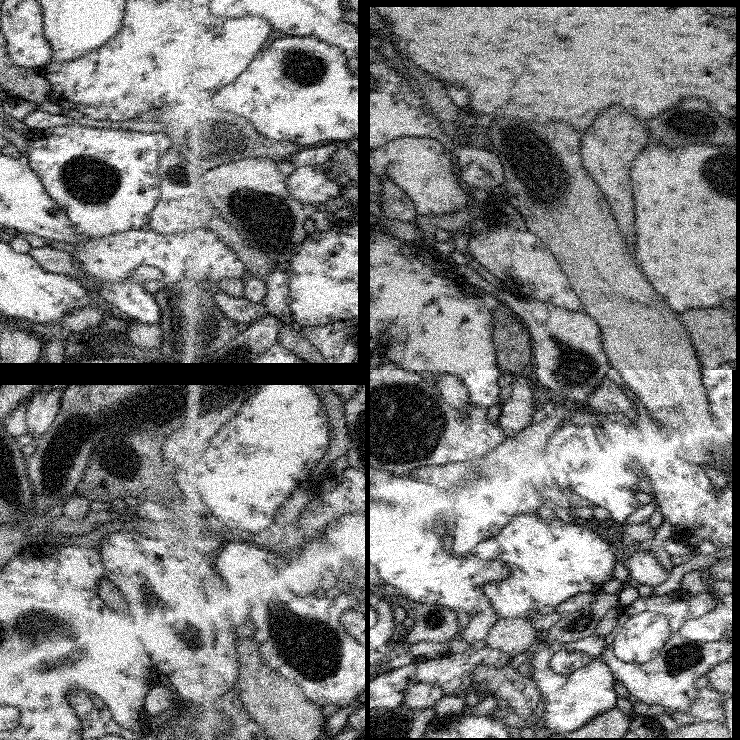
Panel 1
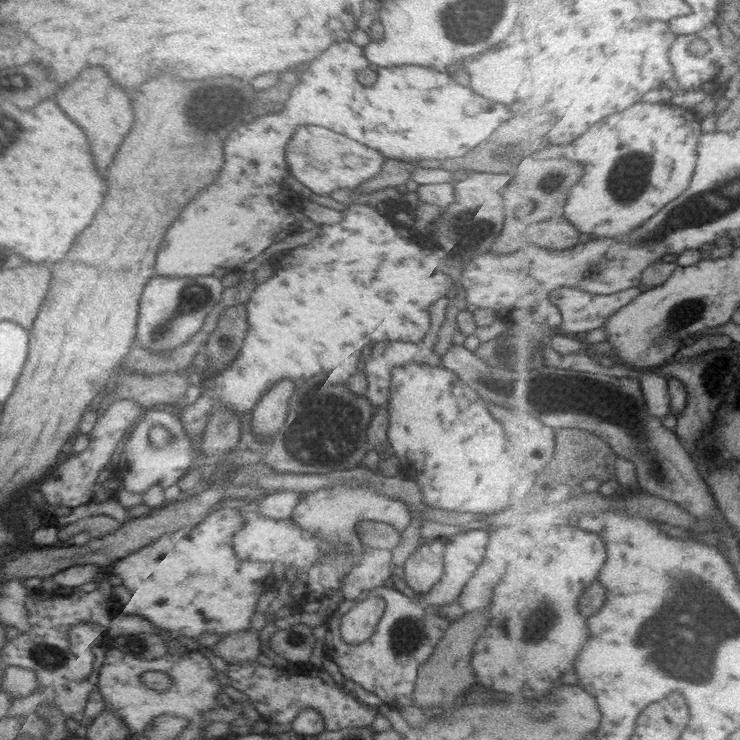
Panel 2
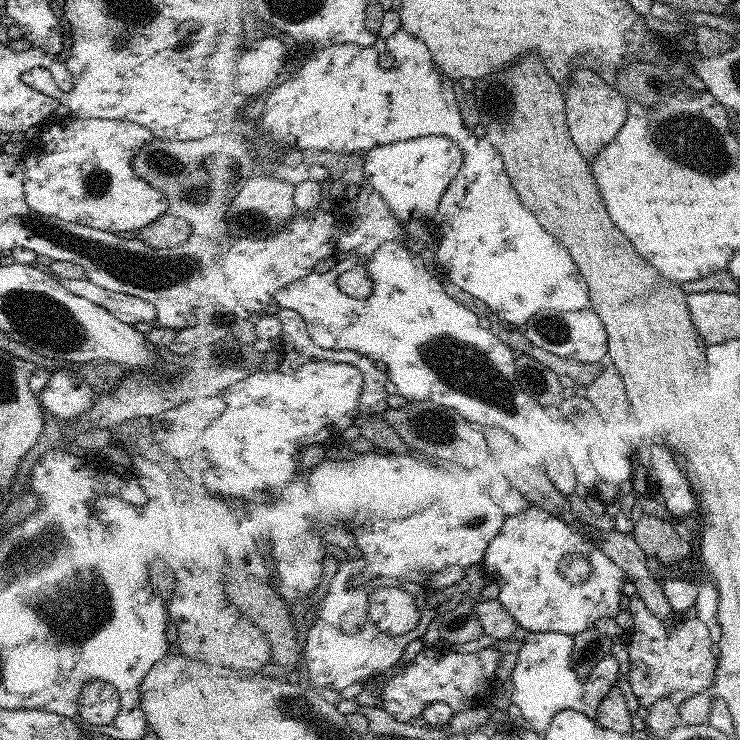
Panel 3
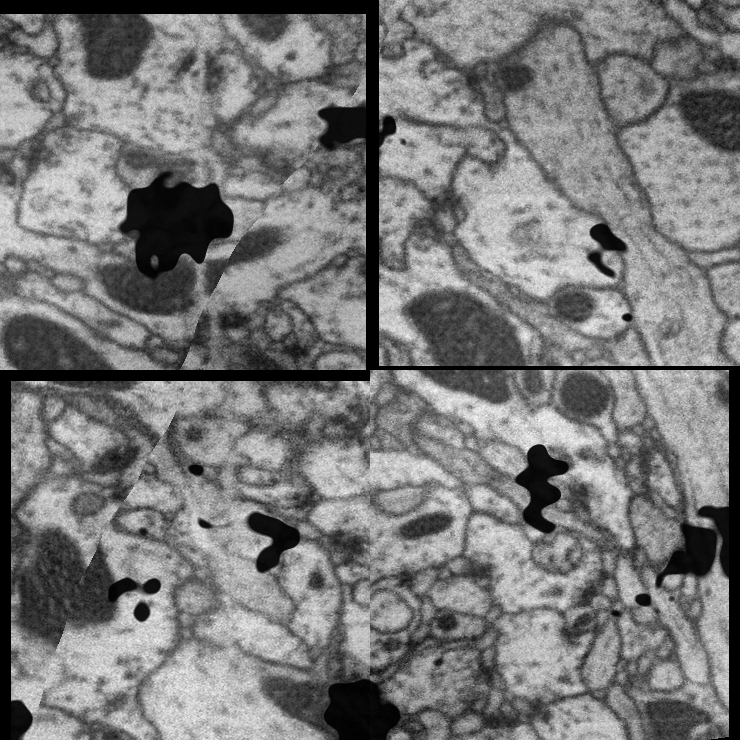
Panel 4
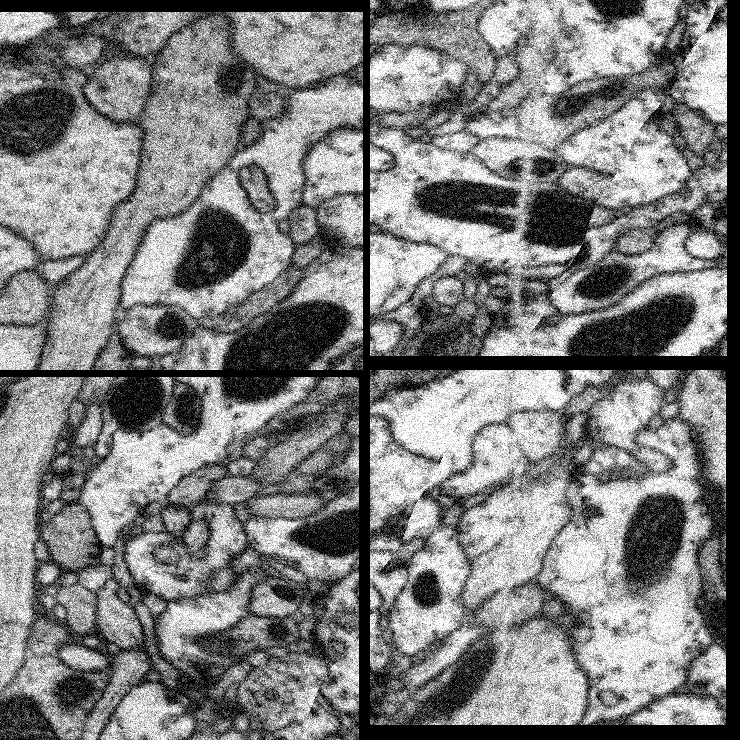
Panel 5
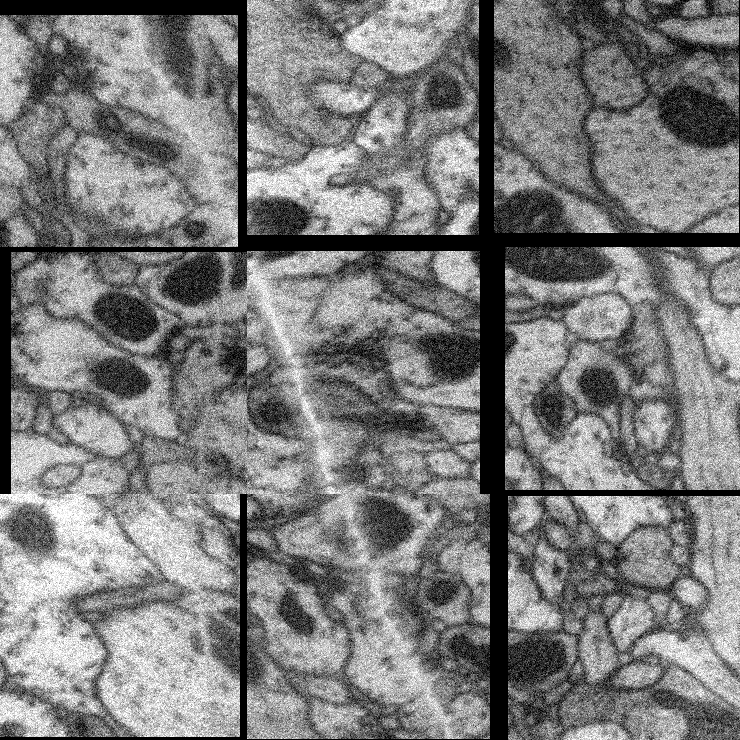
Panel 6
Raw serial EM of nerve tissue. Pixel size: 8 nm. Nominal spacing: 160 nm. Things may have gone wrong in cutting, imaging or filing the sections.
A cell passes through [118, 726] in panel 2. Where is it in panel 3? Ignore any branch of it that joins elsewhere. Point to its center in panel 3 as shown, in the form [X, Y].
[614, 713]

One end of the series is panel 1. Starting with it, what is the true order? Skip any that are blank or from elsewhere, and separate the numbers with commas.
1, 2, 3, 4, 5, 6

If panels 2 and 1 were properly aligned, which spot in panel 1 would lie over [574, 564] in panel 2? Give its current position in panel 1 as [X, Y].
[141, 574]

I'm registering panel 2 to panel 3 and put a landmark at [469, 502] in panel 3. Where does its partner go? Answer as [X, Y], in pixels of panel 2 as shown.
[302, 523]

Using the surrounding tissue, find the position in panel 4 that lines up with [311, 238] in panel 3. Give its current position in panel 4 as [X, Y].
[313, 227]

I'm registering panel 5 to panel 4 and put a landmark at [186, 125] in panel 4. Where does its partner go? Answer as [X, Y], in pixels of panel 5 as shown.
[550, 68]

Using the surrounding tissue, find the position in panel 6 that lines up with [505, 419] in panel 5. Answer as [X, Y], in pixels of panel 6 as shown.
[211, 458]

